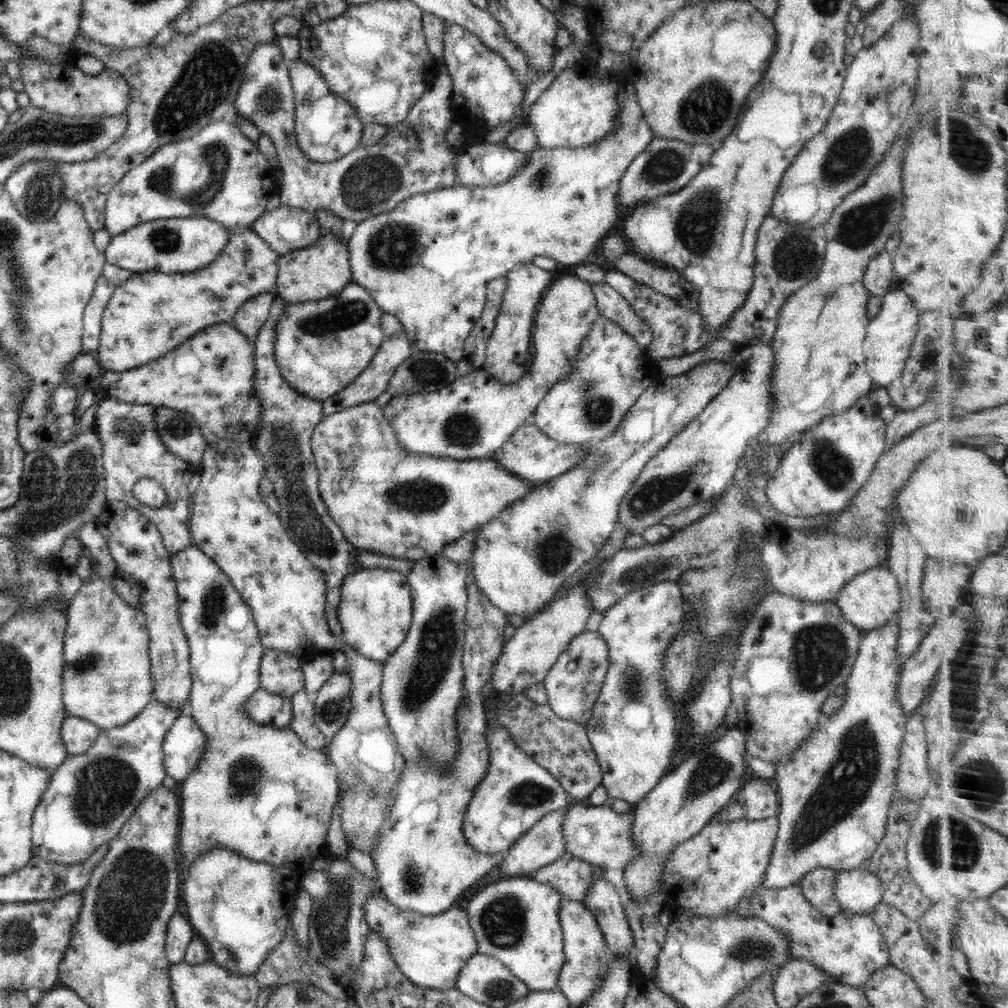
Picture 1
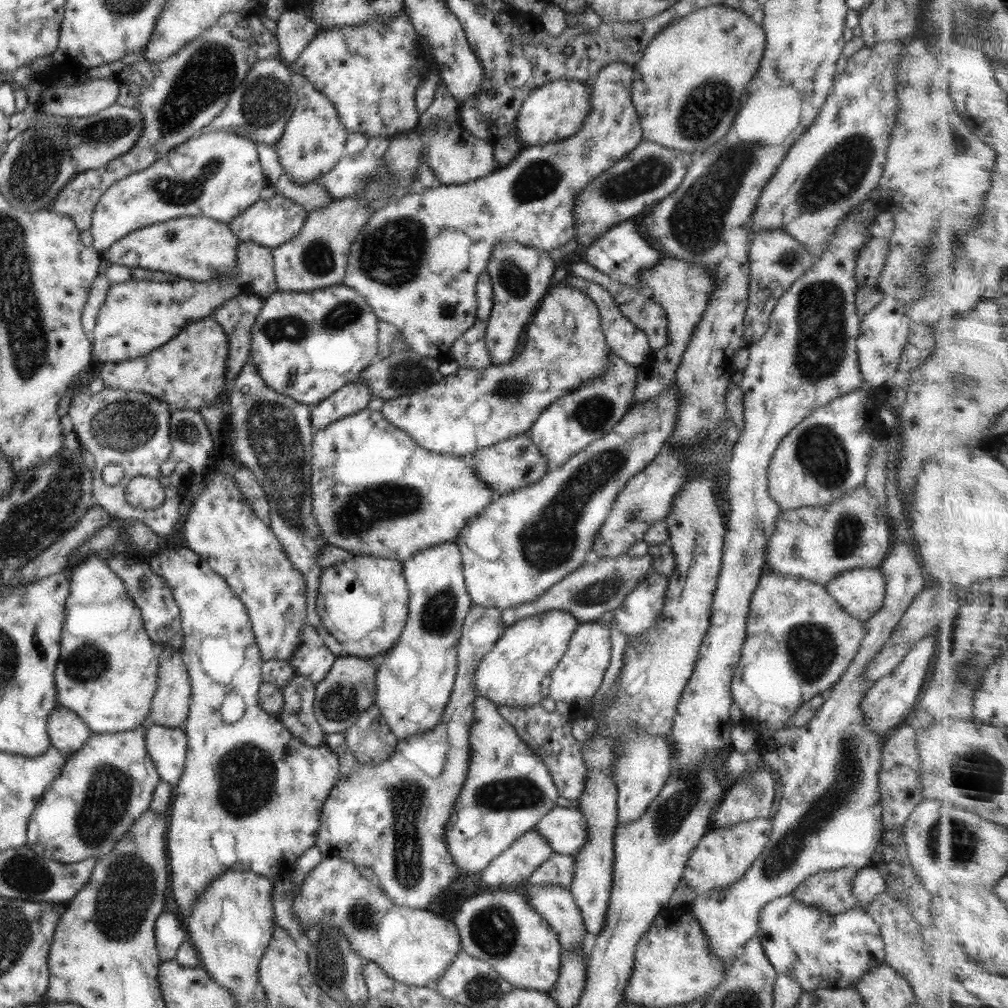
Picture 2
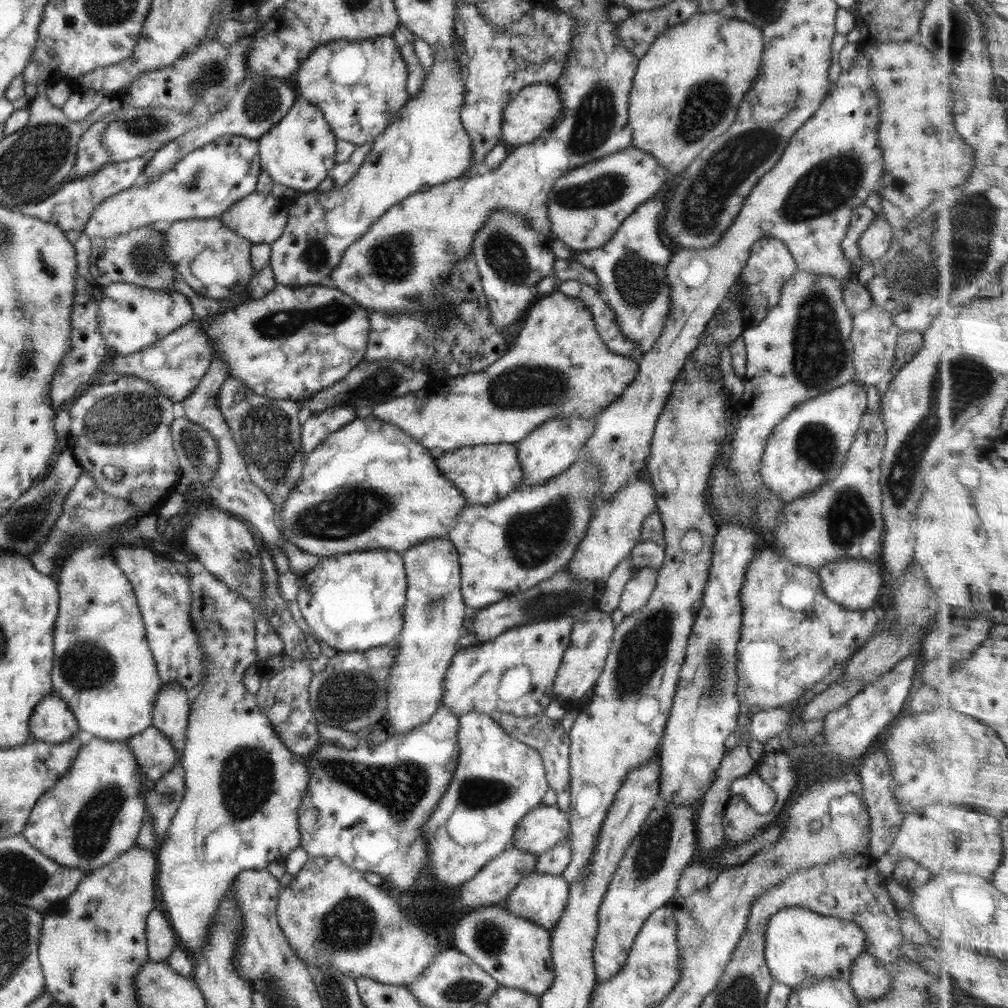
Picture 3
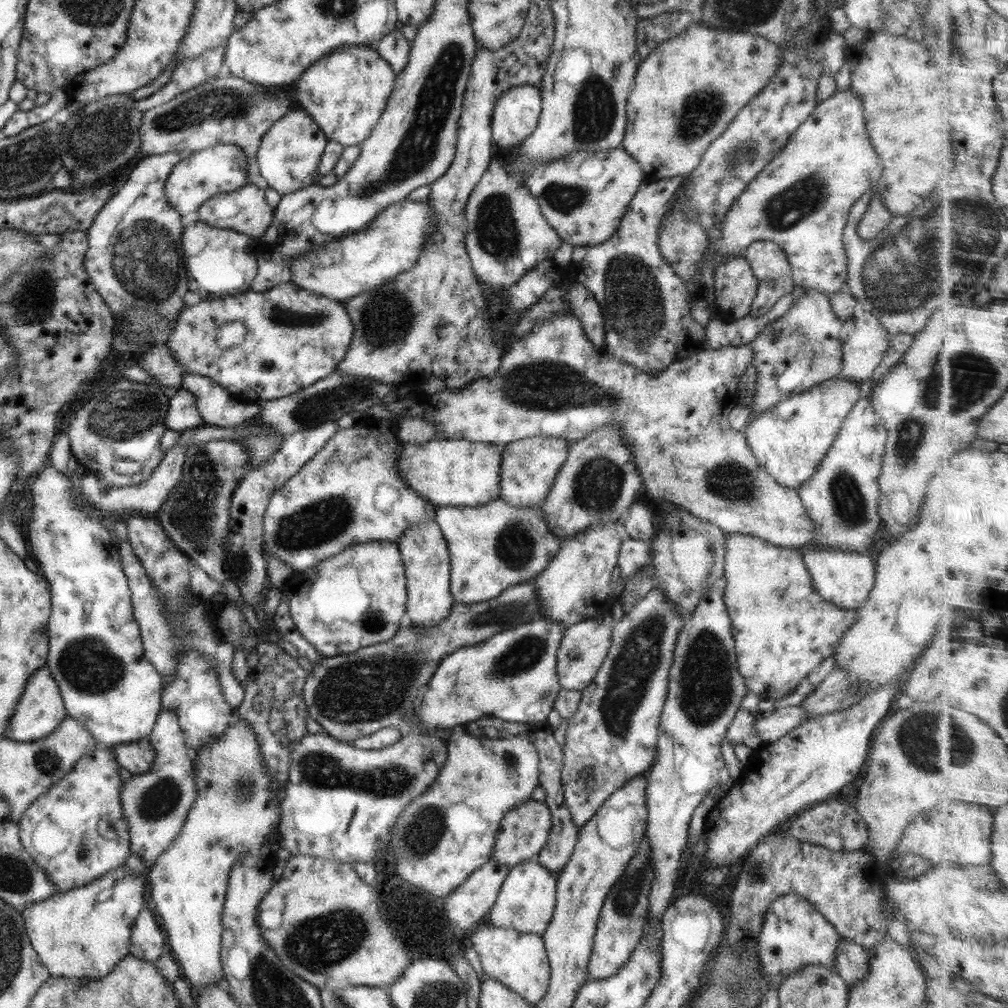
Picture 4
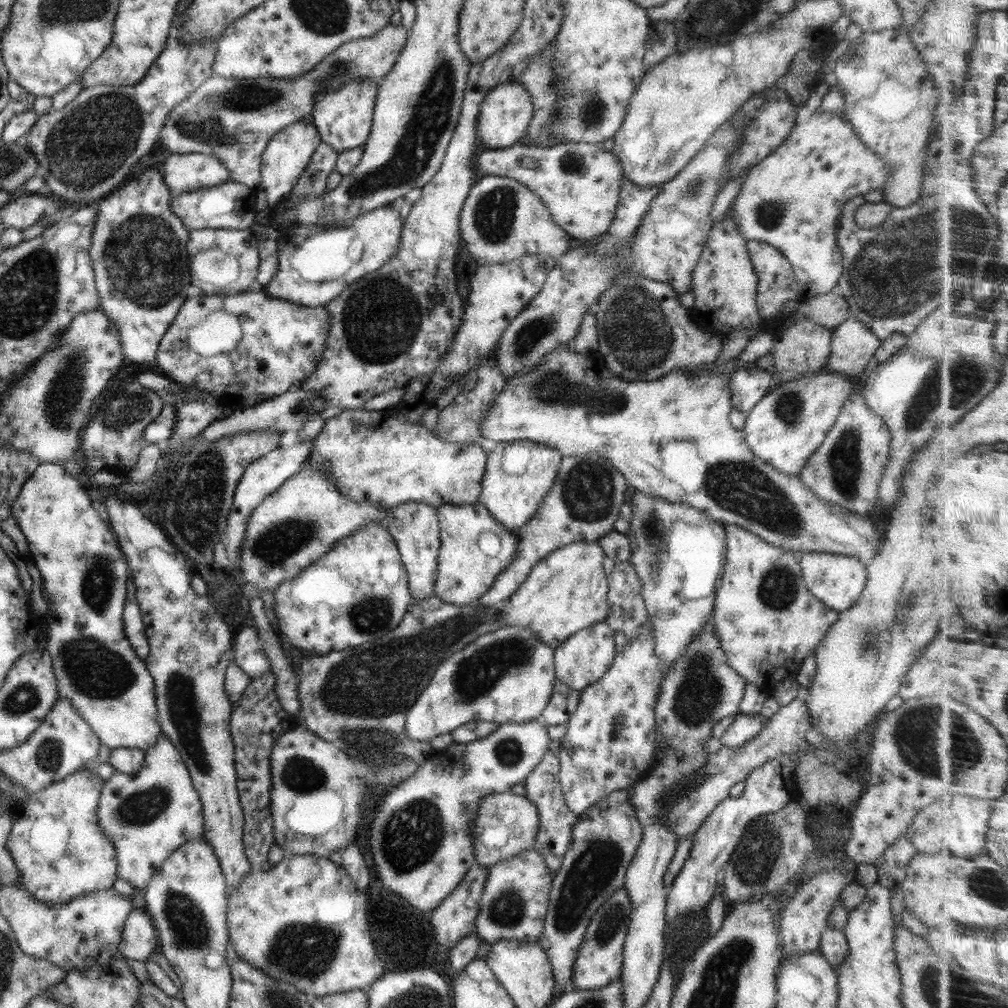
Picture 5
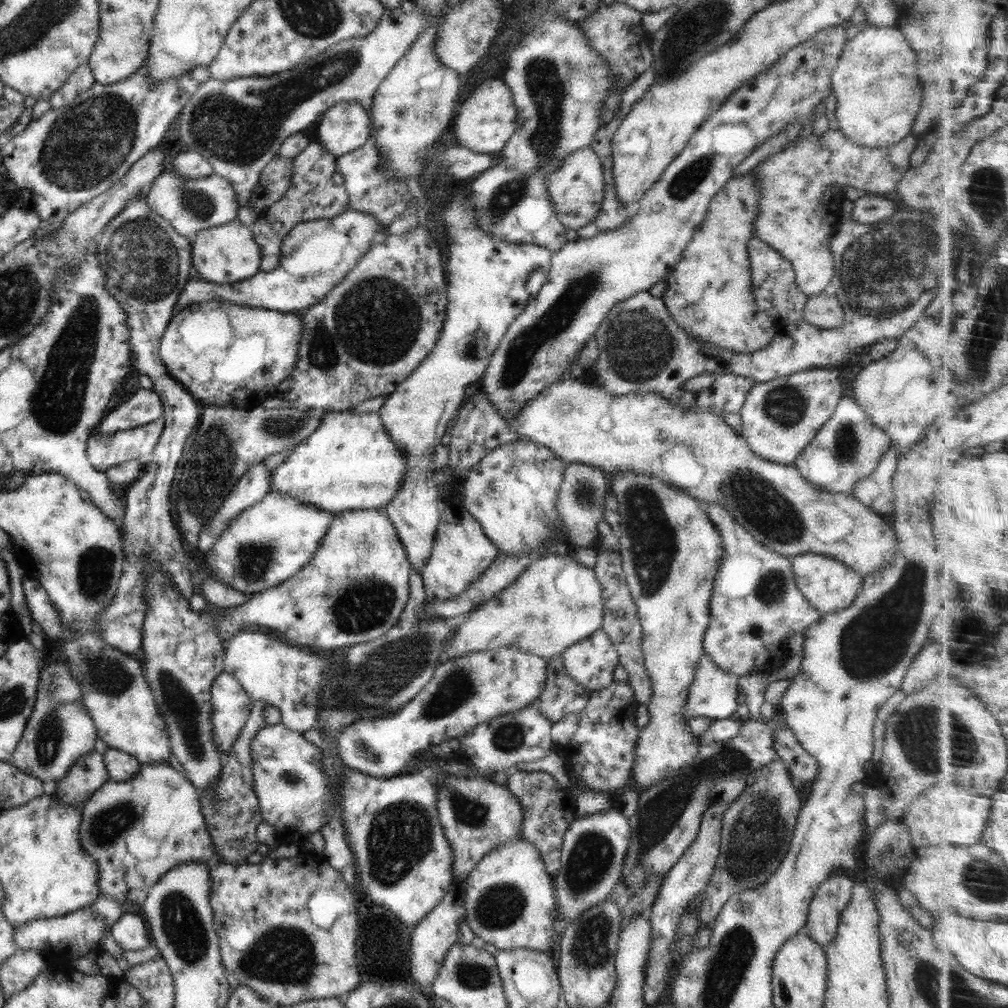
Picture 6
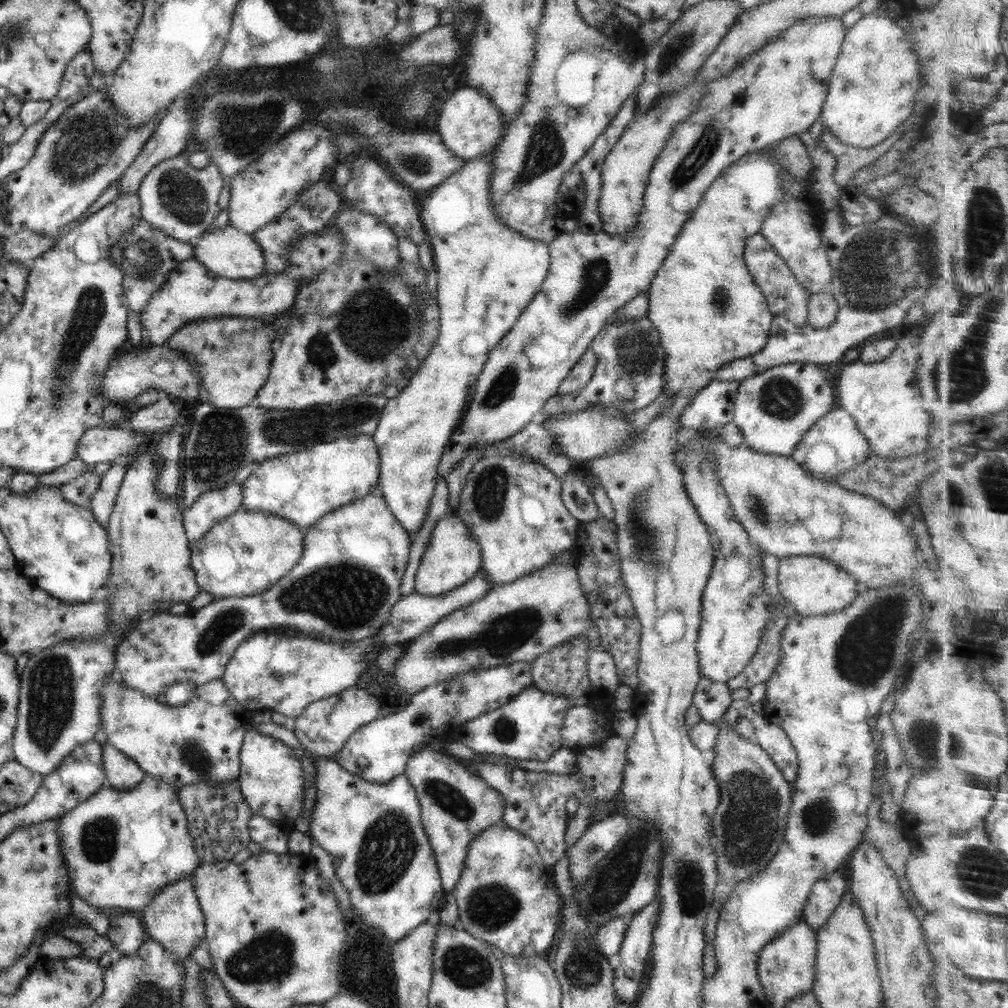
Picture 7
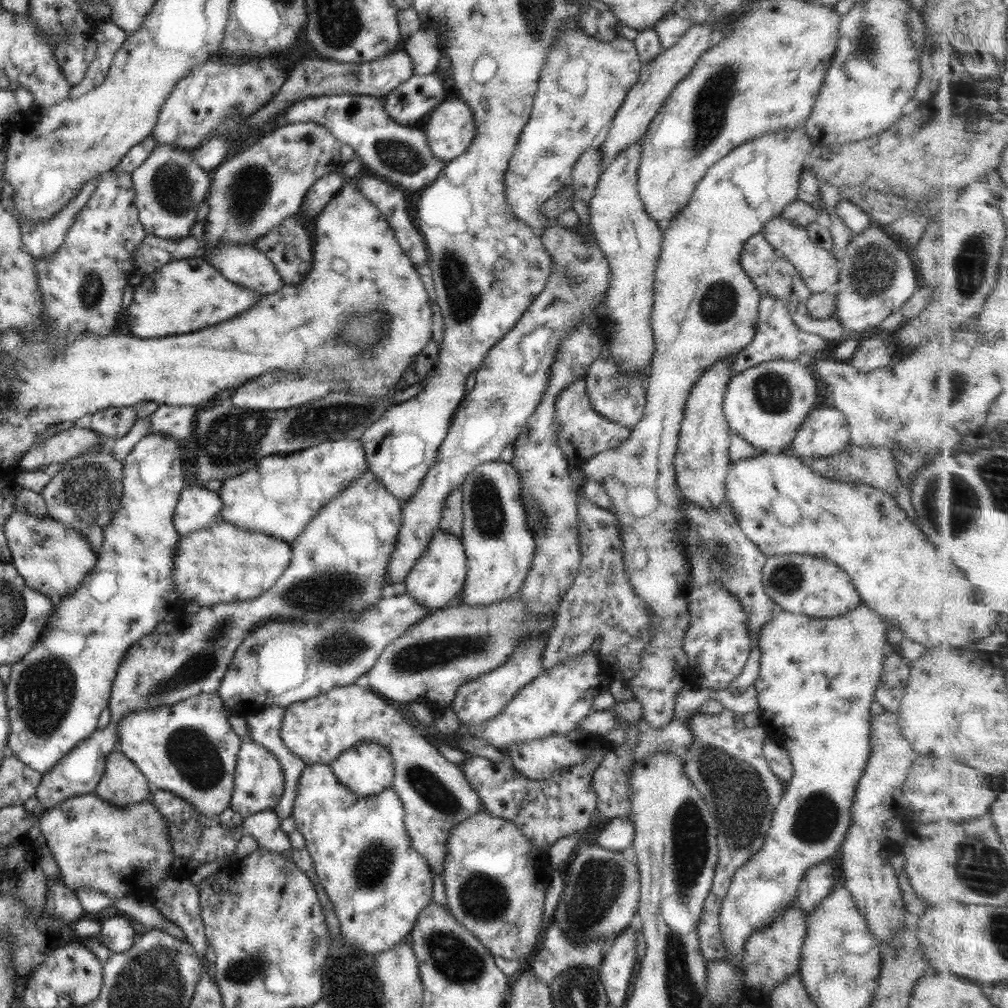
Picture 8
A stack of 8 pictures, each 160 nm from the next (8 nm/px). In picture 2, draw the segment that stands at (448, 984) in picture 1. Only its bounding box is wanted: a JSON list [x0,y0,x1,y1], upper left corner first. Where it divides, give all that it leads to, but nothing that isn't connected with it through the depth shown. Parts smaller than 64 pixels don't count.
[291,857,462,985]

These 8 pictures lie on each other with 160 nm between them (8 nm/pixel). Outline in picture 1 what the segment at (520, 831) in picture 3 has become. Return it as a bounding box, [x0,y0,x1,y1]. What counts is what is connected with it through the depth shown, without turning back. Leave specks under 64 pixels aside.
[562,799,642,870]

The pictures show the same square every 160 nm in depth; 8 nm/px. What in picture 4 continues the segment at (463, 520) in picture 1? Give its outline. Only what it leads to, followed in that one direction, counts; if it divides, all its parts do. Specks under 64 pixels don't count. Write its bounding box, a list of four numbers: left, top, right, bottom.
[263,419,438,576]

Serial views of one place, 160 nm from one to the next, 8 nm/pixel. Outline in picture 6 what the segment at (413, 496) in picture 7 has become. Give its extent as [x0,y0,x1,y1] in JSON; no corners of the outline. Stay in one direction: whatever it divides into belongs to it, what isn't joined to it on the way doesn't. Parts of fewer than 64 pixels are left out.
[377,186,551,574]

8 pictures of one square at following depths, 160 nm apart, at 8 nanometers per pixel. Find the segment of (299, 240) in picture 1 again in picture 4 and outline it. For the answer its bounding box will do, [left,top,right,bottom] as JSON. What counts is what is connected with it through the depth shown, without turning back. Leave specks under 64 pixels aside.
[198,184,274,240]

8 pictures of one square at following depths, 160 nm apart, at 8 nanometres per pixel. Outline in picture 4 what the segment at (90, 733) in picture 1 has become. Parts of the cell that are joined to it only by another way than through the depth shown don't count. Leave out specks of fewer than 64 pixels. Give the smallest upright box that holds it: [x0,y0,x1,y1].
[5,665,68,742]

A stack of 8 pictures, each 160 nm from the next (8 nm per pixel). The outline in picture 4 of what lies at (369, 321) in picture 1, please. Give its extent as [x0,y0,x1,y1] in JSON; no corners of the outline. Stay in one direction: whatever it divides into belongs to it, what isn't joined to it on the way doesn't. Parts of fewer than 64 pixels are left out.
[164,279,353,404]

